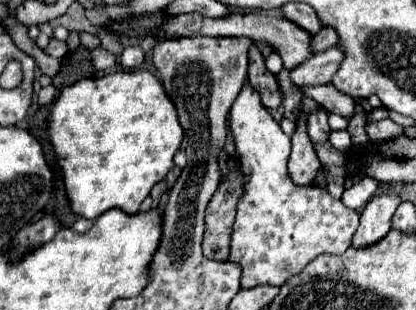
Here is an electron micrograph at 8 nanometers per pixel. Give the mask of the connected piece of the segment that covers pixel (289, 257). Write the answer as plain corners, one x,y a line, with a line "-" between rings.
245,84
229,110
229,130
235,138
235,148
245,174
245,192
237,206
237,218
231,234
231,262
241,264
241,288
253,288
261,284
283,286
287,278
299,274
319,254
343,254
351,246
355,228
359,226
359,214
335,200
327,190
315,186
297,186
287,174
287,154
291,152
291,140
285,136
277,120
263,108
259,92

